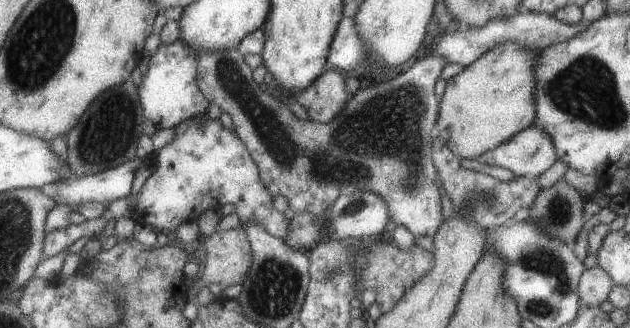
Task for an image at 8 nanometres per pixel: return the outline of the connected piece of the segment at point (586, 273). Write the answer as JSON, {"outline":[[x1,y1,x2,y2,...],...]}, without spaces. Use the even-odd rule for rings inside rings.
{"outline":[[600,267,583,270,577,288,580,303,586,306,599,306,607,300,612,286,611,278]]}

